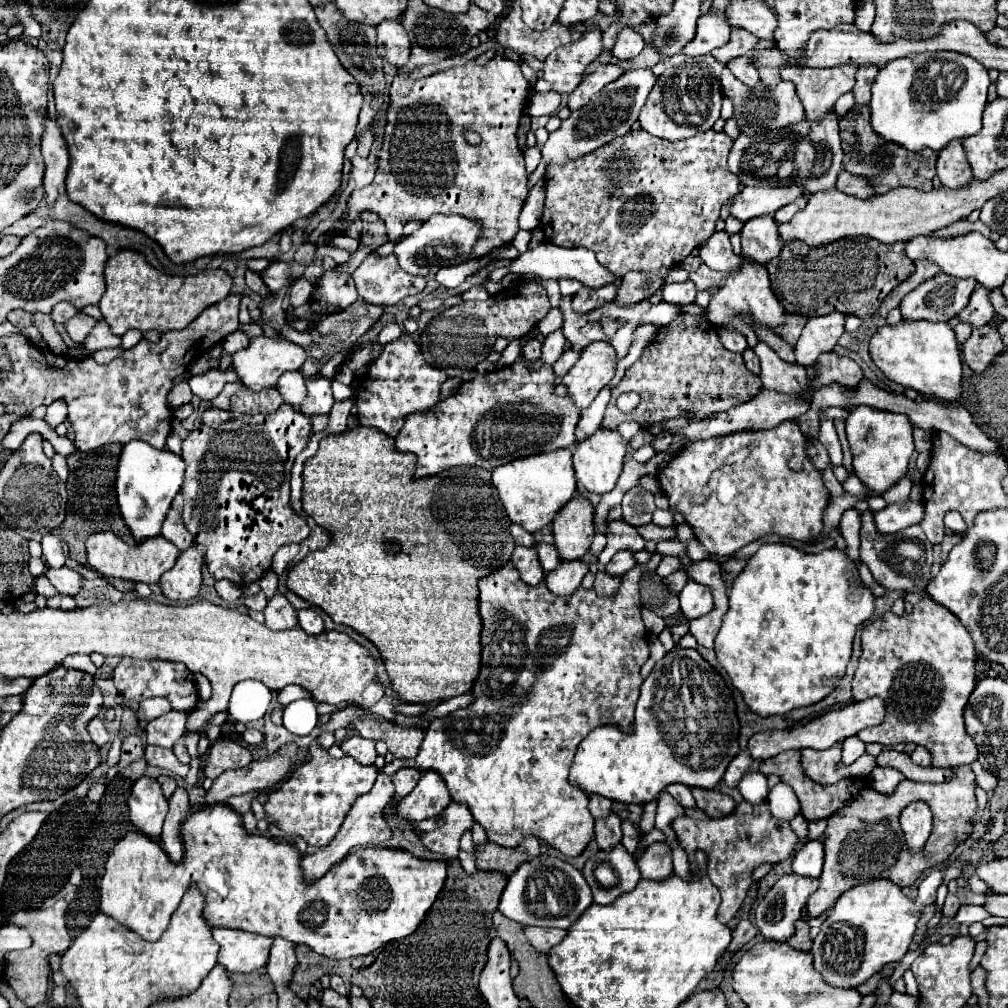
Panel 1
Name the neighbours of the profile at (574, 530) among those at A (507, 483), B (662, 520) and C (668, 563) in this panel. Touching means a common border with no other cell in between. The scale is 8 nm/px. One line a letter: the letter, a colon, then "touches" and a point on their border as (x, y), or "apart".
A: touches (559, 509)
B: apart
C: apart

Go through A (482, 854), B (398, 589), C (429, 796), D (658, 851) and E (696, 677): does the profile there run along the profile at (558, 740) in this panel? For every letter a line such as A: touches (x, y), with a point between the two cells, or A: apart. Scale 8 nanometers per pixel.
A: touches (515, 845)
B: touches (481, 621)
C: touches (442, 779)
D: apart
E: touches (597, 727)

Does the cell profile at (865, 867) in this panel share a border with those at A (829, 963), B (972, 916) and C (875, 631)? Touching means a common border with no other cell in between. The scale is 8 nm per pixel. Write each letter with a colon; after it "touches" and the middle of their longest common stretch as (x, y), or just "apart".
A: touches (863, 883)
B: apart
C: touches (961, 764)

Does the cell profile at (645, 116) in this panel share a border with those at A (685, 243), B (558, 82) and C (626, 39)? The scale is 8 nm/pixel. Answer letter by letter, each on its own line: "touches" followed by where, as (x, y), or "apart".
A: touches (673, 140)
B: apart
C: apart

